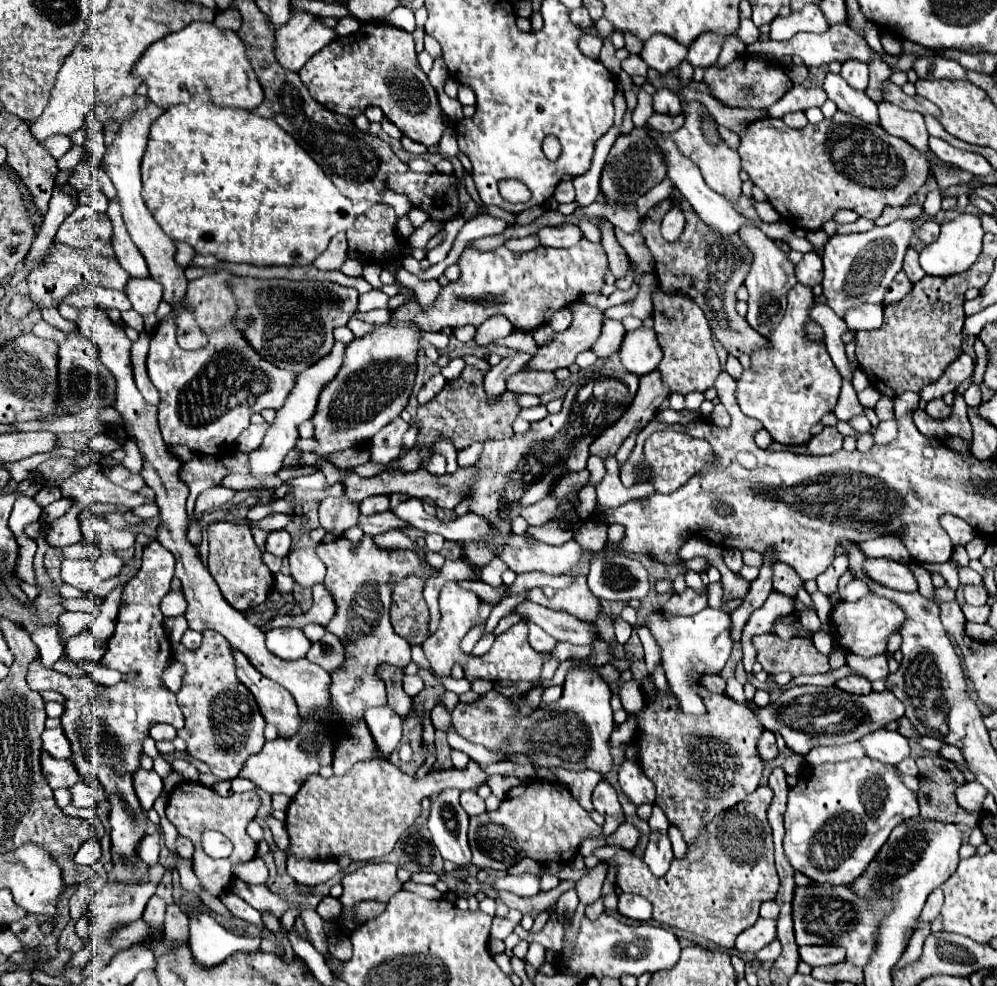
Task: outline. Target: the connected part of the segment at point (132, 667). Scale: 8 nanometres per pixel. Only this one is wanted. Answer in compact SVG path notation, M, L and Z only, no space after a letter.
M153 541L143 549L143 565L135 579L123 587L125 603L119 609L117 627L109 639L107 653L99 661L103 667L117 669L119 673L135 673L133 681L119 681L113 687L95 685L89 673L69 677L43 665L41 657L29 663L27 683L33 691L53 689L65 695L65 711L61 715L63 731L71 743L73 765L85 777L85 761L91 763L91 775L99 779L105 789L105 797L111 805L111 841L113 853L121 855L129 865L127 871L135 871L137 845L147 835L147 815L135 795L133 775L139 769L143 741L149 737L149 729L155 723L171 723L175 729L185 725L183 713L177 705L175 693L169 691L161 675L171 667L171 643L163 627L163 613L159 611L161 599L171 591L171 579L175 571L175 557L161 543Z

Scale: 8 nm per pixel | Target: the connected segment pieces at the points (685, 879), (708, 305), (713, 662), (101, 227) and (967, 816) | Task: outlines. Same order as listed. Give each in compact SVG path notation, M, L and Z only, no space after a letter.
M759 785L743 803L721 811L713 821L709 821L693 843L687 843L687 853L683 859L673 859L671 869L663 877L653 877L645 861L635 851L617 851L613 861L617 863L615 883L623 893L637 893L653 903L653 919L661 925L677 927L695 935L701 935L721 947L733 949L735 937L757 923L759 907L767 899L775 899L779 889L779 875L773 863L773 835L767 821L767 807L773 799L769 785Z
M675 189L669 197L669 201L661 201L653 211L645 215L643 223L643 237L647 241L647 247L651 249L655 263L657 263L657 277L659 285L669 291L669 289L681 289L687 291L695 303L701 307L705 313L713 335L721 341L721 345L735 357L741 353L751 353L755 345L763 345L763 335L759 335L745 317L739 317L735 311L735 293L743 285L743 277L747 277L747 265L751 263L751 257L747 257L747 247L739 241L739 235L735 237L719 237L699 221L697 213L687 205L687 201L681 201L681 207L685 211L685 233L675 245L663 241L659 237L659 225L663 219L663 213L671 207L671 199L679 197L679 191Z
M705 607L703 611L687 617L687 615L669 615L663 609L655 609L655 611L645 611L643 623L651 631L661 651L661 667L665 671L671 691L679 699L683 713L703 719L707 715L707 709L703 697L697 691L697 687L701 685L699 677L713 673L719 675L721 669L725 667L725 661L731 655L733 645L729 639L729 625L731 625L729 613L725 613L723 609Z
M105 213L91 215L89 219L81 219L79 215L71 215L65 219L55 235L55 245L67 245L73 249L93 249L97 255L105 259L115 259L115 249L111 245L111 221Z
M925 755L925 757L917 759L917 765L919 765L919 781L921 781L921 789L917 791L921 815L925 819L935 819L935 821L943 821L943 823L963 823L969 827L979 827L981 811L967 813L957 803L955 791L957 791L957 787L961 787L965 783L965 775L959 771L955 761L945 759L941 755Z

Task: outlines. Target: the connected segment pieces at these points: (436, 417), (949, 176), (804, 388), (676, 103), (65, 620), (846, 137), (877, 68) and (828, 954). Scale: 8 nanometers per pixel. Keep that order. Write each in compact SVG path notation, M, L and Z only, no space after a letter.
M467 365L459 379L447 383L437 397L433 397L425 405L419 405L417 409L417 423L421 423L421 433L427 435L425 447L421 449L421 459L425 461L431 455L429 445L439 437L449 437L457 451L469 447L475 441L507 439L513 435L511 423L517 419L517 413L519 407L515 401L515 393L511 391L503 393L495 405L487 405L487 397L483 391L483 375Z
M931 165L931 173L939 183L939 189L947 189L953 185L971 185L973 183L973 173L965 173L959 169L947 169L939 165Z
M797 283L789 293L785 317L765 337L765 345L751 353L751 367L737 379L735 397L741 411L747 417L759 419L771 439L785 447L805 445L813 437L811 427L835 409L841 389L841 375L827 353L825 341L807 337L805 327L811 321L809 309L813 303L811 289Z
M661 87L653 93L653 109L657 113L667 113L667 115L675 115L675 113L681 113L681 101L679 97L667 89L667 87Z
M63 611L59 615L59 625L61 625L61 631L63 631L63 643L75 635L75 633L81 633L85 629L89 629L93 625L93 615L89 613L75 613L75 611Z
M837 111L831 119L823 119L821 123L807 125L803 129L791 129L781 119L773 117L757 119L745 127L737 151L741 155L743 169L767 195L777 213L791 227L805 231L821 229L823 223L831 221L833 215L841 209L851 209L861 217L875 221L887 205L905 205L929 175L927 161L923 161L923 155L907 141L891 137L889 133L883 133L879 125L865 123L859 117L851 117L843 111Z
M873 57L873 61L869 61L869 87L865 89L867 97L871 97L871 99L875 99L879 103L881 101L881 97L879 97L879 85L885 79L889 79L891 73L893 73L891 67L883 59Z
M799 947L801 959L811 967L823 967L823 965L835 965L843 961L843 949L835 947Z

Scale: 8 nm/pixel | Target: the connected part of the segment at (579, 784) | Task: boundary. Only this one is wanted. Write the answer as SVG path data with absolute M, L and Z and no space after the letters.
M551 767L549 771L555 775L555 779L561 785L565 785L573 793L573 797L583 805L583 809L587 809L587 811L593 809L591 793L597 787L597 783L601 781L599 773L571 773L571 771L565 771L559 767Z

